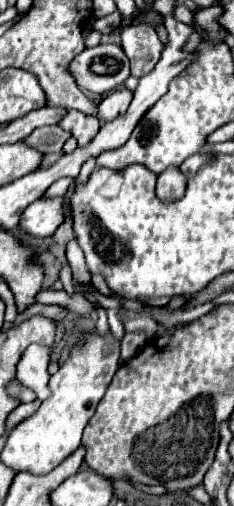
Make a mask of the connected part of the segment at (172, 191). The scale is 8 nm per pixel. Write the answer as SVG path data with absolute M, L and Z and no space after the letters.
M167 168L157 178L157 198L161 202L175 202L179 196L185 194L185 176L179 172L179 168Z

